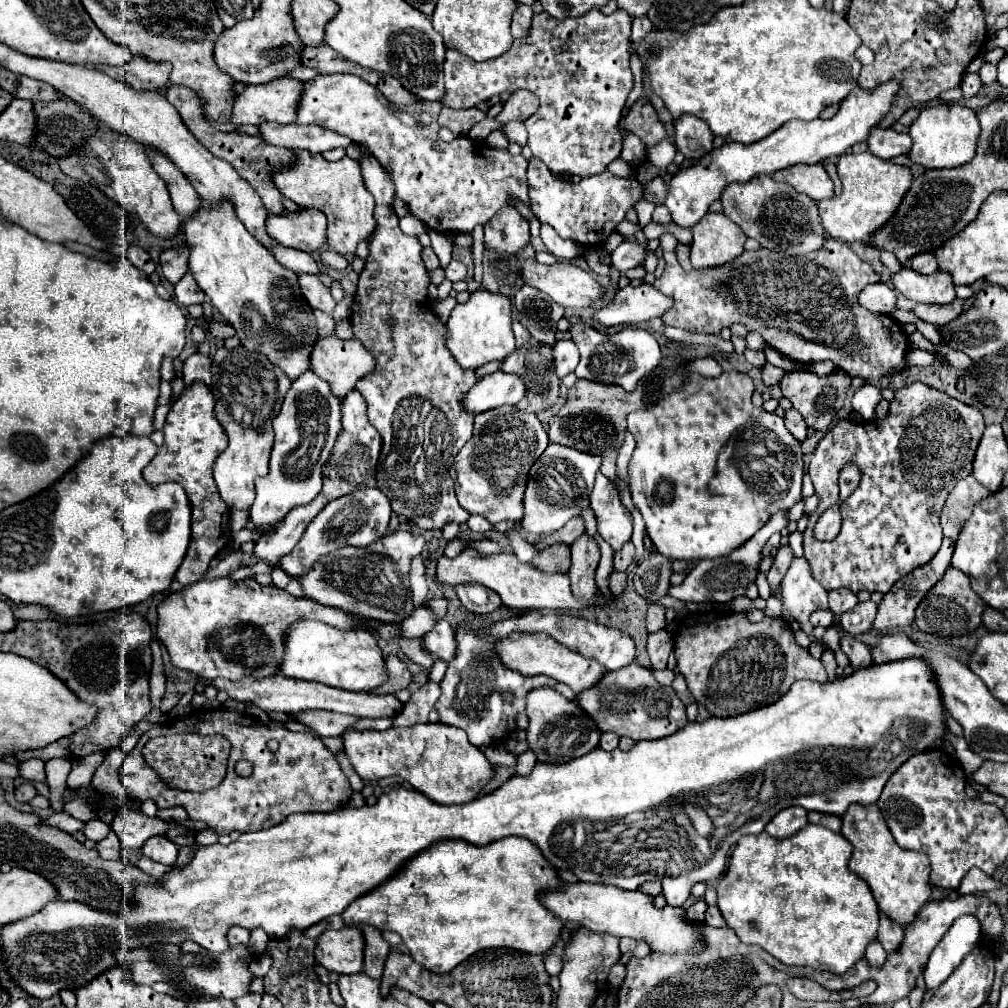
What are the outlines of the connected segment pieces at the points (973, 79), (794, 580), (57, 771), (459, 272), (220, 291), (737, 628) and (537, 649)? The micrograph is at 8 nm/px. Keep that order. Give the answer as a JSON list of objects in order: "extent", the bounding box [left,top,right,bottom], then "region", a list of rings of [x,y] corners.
[{"extent":[961,74,981,98],"region":[[[965,74],[961,90],[963,90],[963,98],[977,96],[979,90],[981,90],[981,78],[979,78],[979,74]]]},{"extent":[783,558,827,643],"region":[[[795,558],[791,568],[787,570],[783,582],[783,614],[795,618],[795,622],[805,630],[811,643],[819,643],[813,636],[813,626],[809,622],[811,612],[825,610],[827,606],[827,590],[813,578],[809,562],[805,558]]]},{"extent":[45,758,71,812],"region":[[[55,758],[45,762],[45,772],[47,772],[47,784],[51,786],[51,808],[55,812],[63,810],[61,796],[67,790],[67,774],[71,770],[71,762],[67,758]]]},{"extent":[447,260,467,282],"region":[[[451,260],[451,264],[447,266],[447,280],[451,282],[457,282],[457,280],[463,280],[467,274],[467,268],[463,262],[457,262],[457,260]]]},{"extent":[185,202,317,380],"region":[[[229,202],[221,204],[221,208],[209,208],[201,206],[195,216],[191,216],[185,226],[185,242],[191,246],[191,256],[189,256],[189,270],[195,276],[195,282],[199,288],[209,296],[211,304],[223,314],[223,318],[235,328],[241,344],[249,352],[261,352],[265,354],[271,364],[277,364],[285,374],[289,374],[289,380],[295,380],[303,372],[311,368],[311,350],[317,342],[317,324],[313,310],[305,302],[299,284],[297,284],[297,274],[281,266],[273,256],[261,246],[237,220],[233,208]]]},{"extent":[675,612,827,718],"region":[[[747,612],[687,614],[675,636],[675,656],[677,656],[677,670],[685,676],[689,692],[693,694],[697,704],[705,706],[713,716],[721,718],[739,716],[749,710],[773,704],[787,692],[787,688],[795,680],[803,678],[815,682],[827,680],[827,672],[821,660],[815,660],[807,648],[801,648],[795,642],[793,630],[783,618],[763,618],[761,622],[753,624],[747,620]]]},{"extent":[497,634,607,694],"region":[[[511,634],[509,640],[501,640],[497,644],[497,656],[501,658],[501,662],[511,668],[517,670],[525,676],[533,676],[533,674],[545,674],[557,682],[565,682],[575,694],[583,692],[585,688],[593,688],[593,684],[597,684],[597,680],[601,680],[601,676],[605,676],[607,668],[601,666],[595,660],[589,660],[585,656],[581,656],[579,652],[569,650],[567,646],[559,644],[557,640],[553,640],[547,634]]]}]

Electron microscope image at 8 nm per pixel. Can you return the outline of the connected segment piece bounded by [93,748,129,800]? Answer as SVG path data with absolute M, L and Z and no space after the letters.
M111 750L109 756L93 772L93 786L99 792L105 792L105 796L117 796L119 800L129 800L125 786L119 780L118 769L122 766L126 754L121 750Z

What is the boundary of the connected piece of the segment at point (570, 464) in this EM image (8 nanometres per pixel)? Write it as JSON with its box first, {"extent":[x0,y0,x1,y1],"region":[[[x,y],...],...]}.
{"extent":[519,444,601,534],"region":[[[549,444],[549,448],[535,460],[533,468],[529,470],[519,528],[531,534],[551,534],[565,526],[573,516],[579,516],[583,508],[589,506],[589,494],[593,490],[599,466],[601,456],[591,456],[561,444]]]}

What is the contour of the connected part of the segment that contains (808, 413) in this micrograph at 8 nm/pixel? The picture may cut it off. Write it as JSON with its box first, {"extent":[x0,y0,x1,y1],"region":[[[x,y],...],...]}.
{"extent":[779,370,851,432],"region":[[[793,370],[793,372],[787,372],[779,384],[781,384],[783,396],[793,402],[793,408],[803,416],[807,426],[813,430],[827,432],[829,426],[833,424],[837,412],[845,404],[847,392],[851,388],[851,376],[845,370],[835,370],[827,376],[817,376],[811,370]]]}

